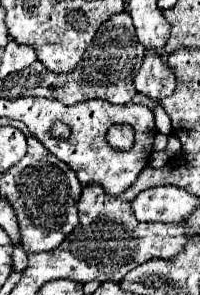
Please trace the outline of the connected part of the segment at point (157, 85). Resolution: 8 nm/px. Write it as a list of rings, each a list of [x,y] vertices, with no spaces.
[[[145,55],[145,61],[135,75],[135,89],[149,99],[161,101],[175,91],[175,75],[167,71],[167,63],[159,55]]]

